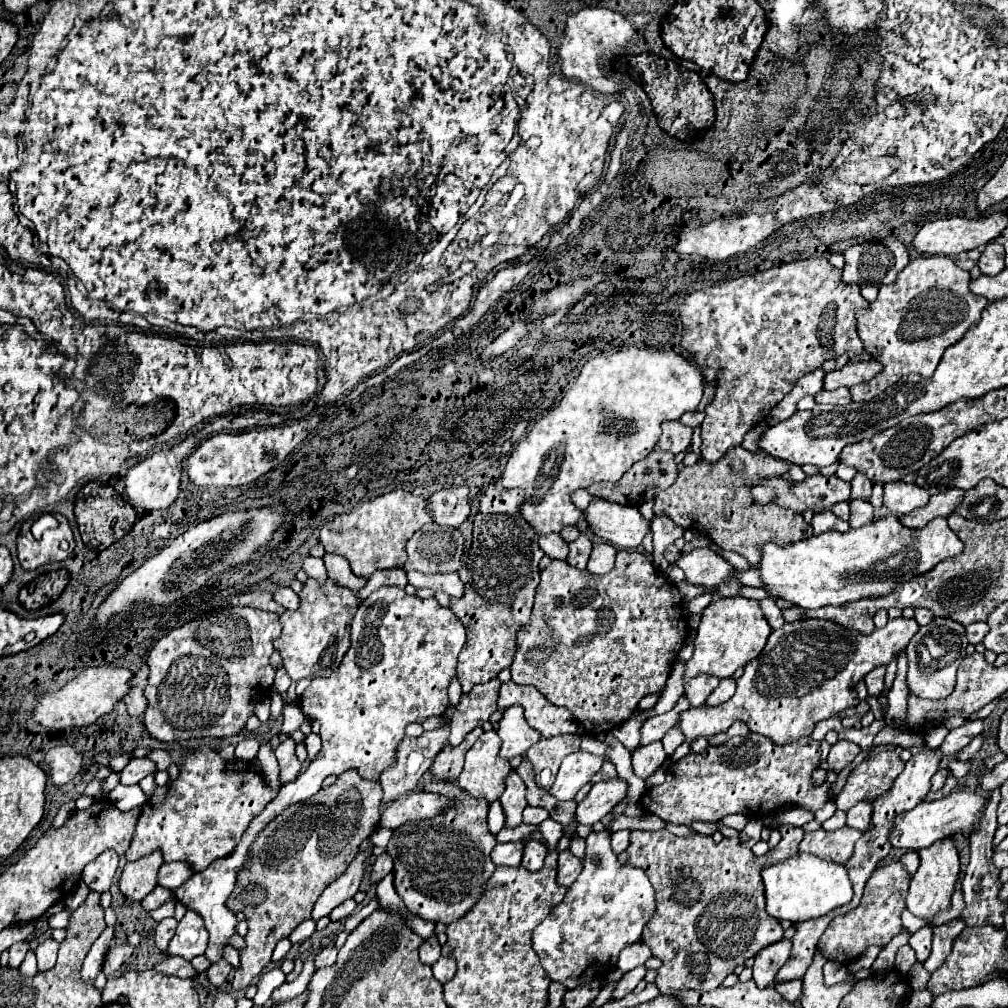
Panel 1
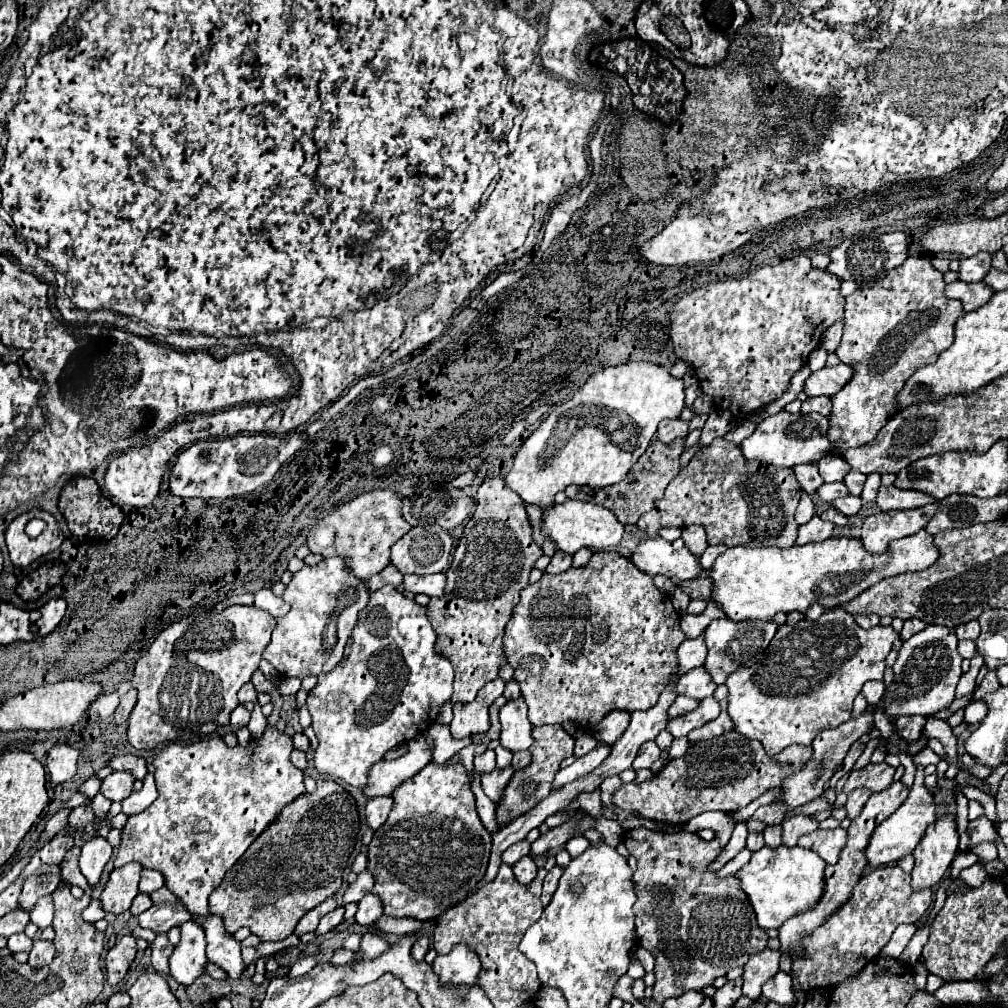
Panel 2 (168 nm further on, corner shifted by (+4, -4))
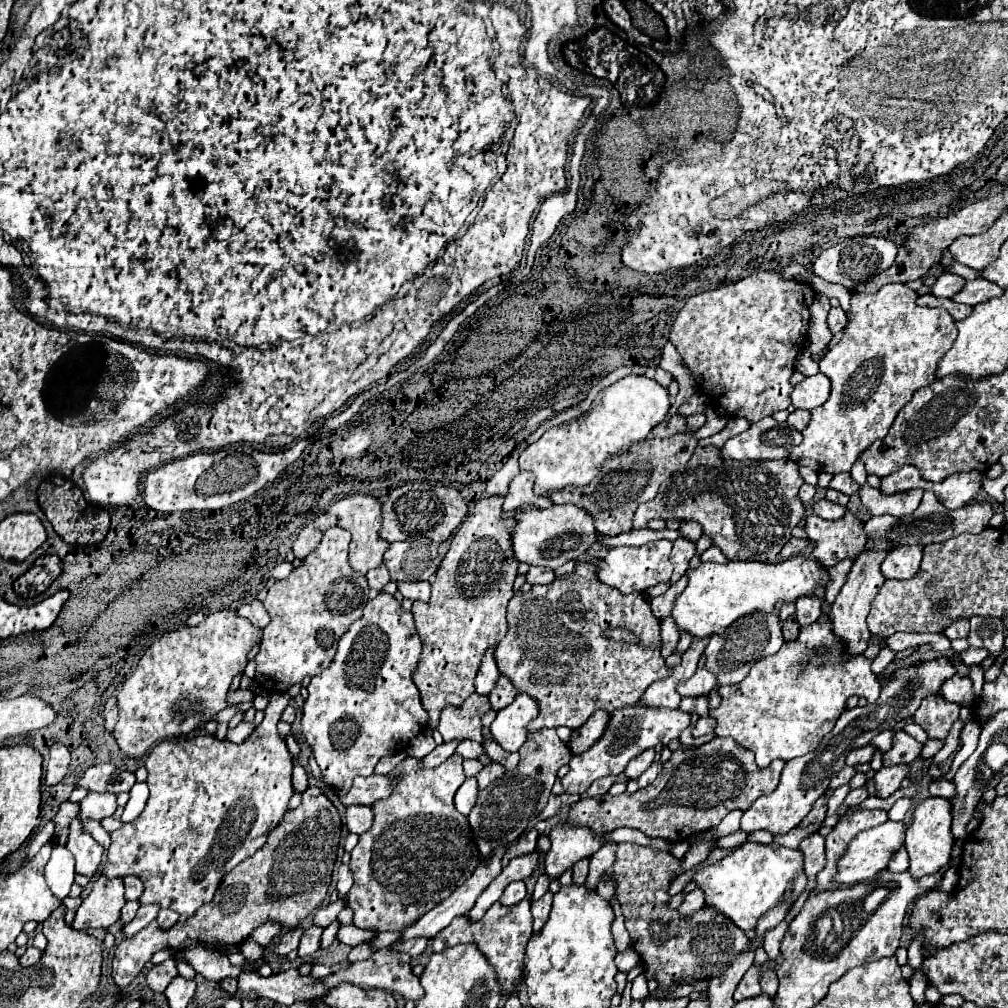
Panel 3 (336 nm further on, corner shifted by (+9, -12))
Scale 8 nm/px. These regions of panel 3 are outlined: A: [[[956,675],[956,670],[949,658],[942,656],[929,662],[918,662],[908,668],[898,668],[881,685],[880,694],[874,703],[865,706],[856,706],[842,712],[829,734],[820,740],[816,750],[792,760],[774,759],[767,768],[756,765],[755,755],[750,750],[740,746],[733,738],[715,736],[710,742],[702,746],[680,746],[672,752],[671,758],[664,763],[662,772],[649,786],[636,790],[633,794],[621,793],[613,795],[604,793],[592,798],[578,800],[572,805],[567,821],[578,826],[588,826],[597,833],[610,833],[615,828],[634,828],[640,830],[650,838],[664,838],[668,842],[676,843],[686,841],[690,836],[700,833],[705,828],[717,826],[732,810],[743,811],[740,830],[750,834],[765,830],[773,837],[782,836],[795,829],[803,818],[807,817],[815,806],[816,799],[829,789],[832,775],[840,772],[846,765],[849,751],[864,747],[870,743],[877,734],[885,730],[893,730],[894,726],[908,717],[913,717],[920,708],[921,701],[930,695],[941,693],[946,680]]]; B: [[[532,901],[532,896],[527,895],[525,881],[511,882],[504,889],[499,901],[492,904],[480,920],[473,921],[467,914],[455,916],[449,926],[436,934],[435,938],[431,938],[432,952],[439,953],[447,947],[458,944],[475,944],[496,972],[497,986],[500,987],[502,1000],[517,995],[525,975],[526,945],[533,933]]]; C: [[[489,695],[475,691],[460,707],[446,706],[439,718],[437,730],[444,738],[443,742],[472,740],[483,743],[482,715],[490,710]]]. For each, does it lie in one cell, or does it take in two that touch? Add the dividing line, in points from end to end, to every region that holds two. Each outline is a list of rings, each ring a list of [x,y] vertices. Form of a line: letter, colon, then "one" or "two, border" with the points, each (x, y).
A: two, border (786, 761), (781, 770), (779, 781), (772, 791), (758, 797), (743, 811)
B: two, border (526, 894), (520, 901), (510, 905), (502, 904), (498, 901)
C: one

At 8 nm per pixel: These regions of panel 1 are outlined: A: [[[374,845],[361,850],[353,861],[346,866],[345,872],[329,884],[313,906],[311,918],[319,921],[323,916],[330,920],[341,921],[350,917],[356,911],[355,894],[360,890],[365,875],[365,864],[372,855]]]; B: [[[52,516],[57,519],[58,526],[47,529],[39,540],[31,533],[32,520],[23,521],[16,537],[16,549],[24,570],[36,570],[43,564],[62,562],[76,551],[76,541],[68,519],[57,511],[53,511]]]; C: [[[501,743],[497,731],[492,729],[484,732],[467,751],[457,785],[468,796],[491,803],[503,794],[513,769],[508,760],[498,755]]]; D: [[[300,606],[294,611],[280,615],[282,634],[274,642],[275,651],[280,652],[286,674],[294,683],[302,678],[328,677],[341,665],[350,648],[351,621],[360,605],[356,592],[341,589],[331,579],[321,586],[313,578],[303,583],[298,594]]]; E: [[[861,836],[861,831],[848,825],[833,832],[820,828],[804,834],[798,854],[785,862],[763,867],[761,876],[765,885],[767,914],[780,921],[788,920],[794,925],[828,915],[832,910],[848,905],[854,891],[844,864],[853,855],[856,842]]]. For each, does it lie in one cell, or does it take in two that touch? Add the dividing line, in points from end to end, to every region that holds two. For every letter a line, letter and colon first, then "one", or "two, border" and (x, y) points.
A: two, border (353, 898), (348, 897), (345, 899), (330, 914)
B: one
C: one
D: one
E: two, border (798, 852), (811, 853), (814, 856), (843, 865)

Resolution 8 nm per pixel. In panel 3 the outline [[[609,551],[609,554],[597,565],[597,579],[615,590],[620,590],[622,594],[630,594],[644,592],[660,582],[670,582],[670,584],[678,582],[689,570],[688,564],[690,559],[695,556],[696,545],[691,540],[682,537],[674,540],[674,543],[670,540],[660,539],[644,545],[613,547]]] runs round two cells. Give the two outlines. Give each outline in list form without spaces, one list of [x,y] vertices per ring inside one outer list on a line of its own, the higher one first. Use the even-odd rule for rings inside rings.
[[[678,538],[674,540],[673,548],[669,556],[670,563],[672,563],[673,574],[670,584],[678,582],[689,570],[688,564],[690,559],[695,556],[696,545],[691,540],[686,538]]]
[[[665,539],[648,542],[647,544],[638,546],[613,547],[609,550],[609,554],[597,565],[597,579],[600,579],[605,585],[615,590],[620,590],[622,594],[644,592],[651,586],[656,586],[660,582],[670,582],[673,574],[672,563],[670,563],[669,560],[672,548],[673,543]]]

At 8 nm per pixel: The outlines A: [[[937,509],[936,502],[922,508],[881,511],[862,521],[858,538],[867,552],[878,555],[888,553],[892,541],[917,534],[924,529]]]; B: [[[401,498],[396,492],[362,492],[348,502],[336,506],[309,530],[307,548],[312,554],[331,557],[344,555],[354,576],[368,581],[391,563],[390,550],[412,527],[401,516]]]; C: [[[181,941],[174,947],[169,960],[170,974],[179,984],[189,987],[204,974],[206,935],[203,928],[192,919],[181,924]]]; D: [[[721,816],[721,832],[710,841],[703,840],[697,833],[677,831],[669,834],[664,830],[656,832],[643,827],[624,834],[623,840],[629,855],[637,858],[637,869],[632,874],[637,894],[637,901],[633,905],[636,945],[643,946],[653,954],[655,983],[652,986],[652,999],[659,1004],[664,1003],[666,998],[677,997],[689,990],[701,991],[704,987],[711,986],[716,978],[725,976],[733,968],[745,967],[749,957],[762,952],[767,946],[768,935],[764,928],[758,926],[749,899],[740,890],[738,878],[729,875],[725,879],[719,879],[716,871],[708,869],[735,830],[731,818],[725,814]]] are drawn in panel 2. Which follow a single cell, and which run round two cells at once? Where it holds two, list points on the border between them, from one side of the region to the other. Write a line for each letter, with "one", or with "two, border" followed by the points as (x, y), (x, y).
A: one
B: one
C: one
D: one

